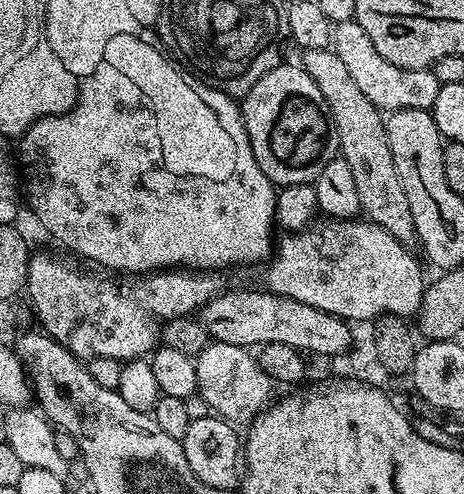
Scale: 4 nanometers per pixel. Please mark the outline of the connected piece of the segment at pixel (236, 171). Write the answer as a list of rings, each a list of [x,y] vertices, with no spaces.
[[[127,37],[121,39],[123,53],[123,73],[131,69],[131,75],[123,75],[125,83],[121,89],[103,89],[103,81],[99,81],[103,61],[95,59],[91,71],[81,75],[81,83],[77,83],[77,99],[69,111],[59,117],[39,117],[33,122],[17,141],[17,165],[21,170],[21,185],[25,190],[25,201],[31,204],[39,225],[55,241],[60,241],[67,249],[76,253],[76,258],[84,257],[87,261],[96,261],[107,271],[119,275],[142,275],[158,273],[164,269],[189,269],[192,271],[227,271],[230,265],[255,265],[266,262],[273,252],[271,229],[275,224],[276,186],[272,185],[261,171],[257,159],[251,150],[247,132],[243,126],[243,118],[236,102],[211,85],[200,81],[192,75],[178,60],[168,54],[157,55],[151,49],[143,49],[141,55],[133,53],[129,57]]]

